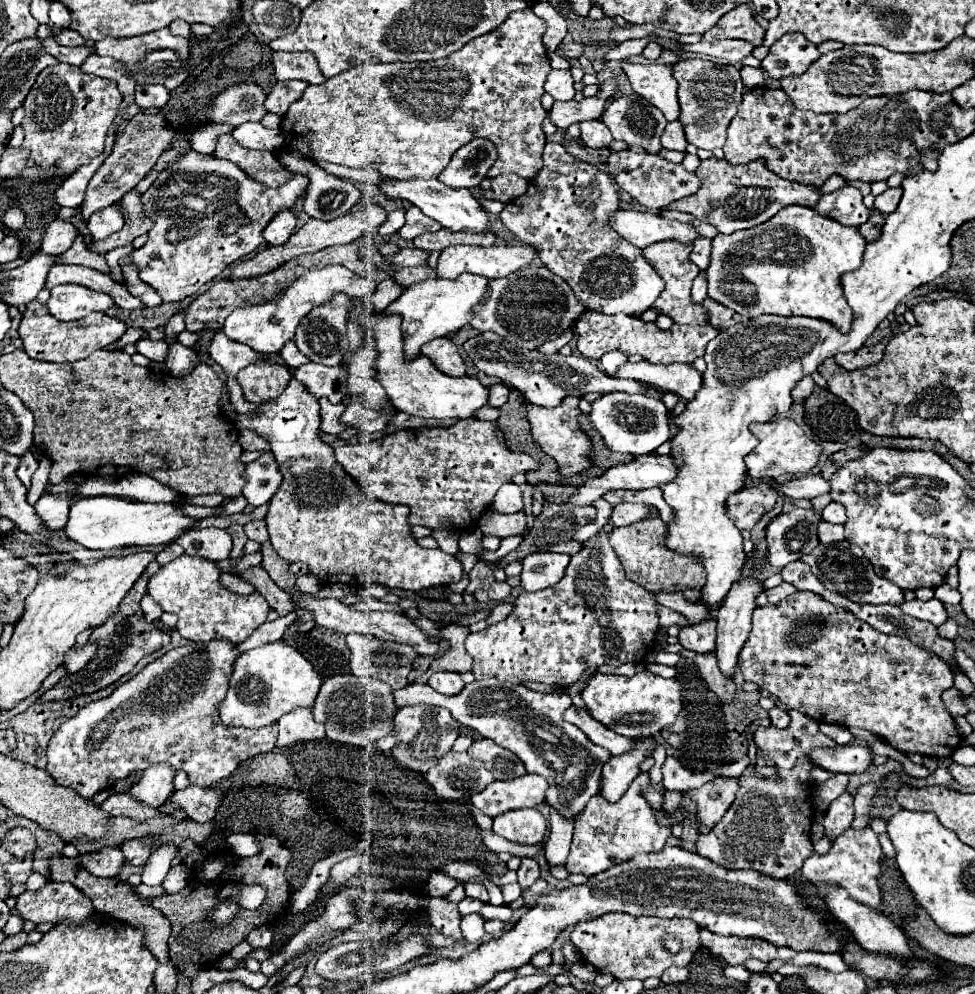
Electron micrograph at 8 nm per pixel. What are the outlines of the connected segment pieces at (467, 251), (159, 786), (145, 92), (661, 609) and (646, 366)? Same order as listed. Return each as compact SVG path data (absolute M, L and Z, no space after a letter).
M515 244L515 246L491 246L491 248L481 248L481 246L449 246L441 252L439 262L437 262L437 278L457 278L463 272L469 274L481 274L485 278L503 278L521 266L527 266L533 260L535 248L527 244Z
M153 764L141 774L139 782L131 786L129 794L145 806L159 808L175 790L173 776L175 776L175 770L169 764Z
M137 86L135 88L135 102L139 108L163 108L169 100L171 92L165 86Z
M657 604L657 614L659 614L659 620L661 620L661 626L665 626L665 628L669 628L671 624L681 624L681 626L689 624L683 614L679 614L679 612L675 612L667 606L661 606L661 604Z
M627 362L617 370L617 378L633 378L643 384L651 384L661 392L673 392L683 400L693 400L697 390L701 388L701 372L697 372L691 364L651 364L651 362Z

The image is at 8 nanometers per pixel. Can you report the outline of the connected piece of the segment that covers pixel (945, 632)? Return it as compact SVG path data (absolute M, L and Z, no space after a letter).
M949 618L945 623L938 627L939 634L945 638L954 640L957 636L958 624L952 618Z

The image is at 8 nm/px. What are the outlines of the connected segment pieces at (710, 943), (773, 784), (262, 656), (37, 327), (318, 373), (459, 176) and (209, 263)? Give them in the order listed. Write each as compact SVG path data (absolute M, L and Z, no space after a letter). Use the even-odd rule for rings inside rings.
M699 930L701 946L711 952L713 958L725 964L745 964L747 960L755 958L761 962L769 962L779 958L789 962L797 956L797 950L789 946L775 946L761 938L741 938L741 936L717 936L709 930Z
M787 710L787 714L791 716L791 722L787 728L775 728L775 726L759 726L753 732L753 740L755 746L759 750L759 754L765 760L773 760L775 762L775 776L777 778L765 778L761 776L757 770L745 770L739 776L739 790L735 796L735 802L729 806L729 810L725 812L725 816L721 818L721 822L707 834L701 834L695 842L697 846L697 854L701 854L703 858L723 866L723 868L733 868L733 870L757 870L765 876L771 878L791 878L801 866L803 860L809 858L813 854L813 844L809 840L809 830L813 824L813 784L811 784L810 773L815 764L813 760L809 760L809 752L814 748L829 748L835 746L835 742L825 736L821 730L815 730L815 720L797 712L797 710Z
M277 640L239 654L229 676L227 696L223 702L219 702L217 710L221 722L225 722L227 726L261 728L277 722L283 714L295 708L311 708L319 694L319 688L321 678L313 670L311 662L305 660L303 654L287 642Z
M91 312L89 316L73 322L61 322L51 314L25 314L19 326L19 336L23 340L25 352L35 360L45 362L75 362L87 358L91 352L107 348L111 342L119 340L127 330L127 324L105 312ZM49 334L49 336L47 336Z
M309 362L295 368L293 378L299 380L315 398L327 398L333 404L339 404L347 398L345 366L321 366Z
M475 138L457 150L439 180L449 188L475 188L483 182L497 160L497 146L491 140Z
M189 150L171 162L169 168L159 172L151 188L141 194L141 204L145 208L145 216L153 220L153 228L149 230L149 240L143 248L133 250L131 264L139 268L139 278L155 288L163 302L179 302L191 294L195 294L205 282L219 276L231 262L251 254L263 244L261 232L273 220L273 216L281 210L291 210L293 204L305 194L309 186L309 178L299 172L291 172L291 178L279 188L267 188L261 182L249 178L241 168L237 168L229 160L217 160L209 154L199 154Z

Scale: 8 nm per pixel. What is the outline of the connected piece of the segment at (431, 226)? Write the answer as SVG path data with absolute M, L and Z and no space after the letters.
M409 208L407 210L407 222L405 226L397 232L399 238L403 240L413 240L415 236L419 234L425 234L425 232L437 232L441 228L441 224L437 224L435 220L429 220L419 208Z

